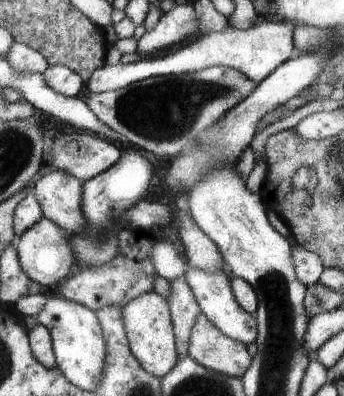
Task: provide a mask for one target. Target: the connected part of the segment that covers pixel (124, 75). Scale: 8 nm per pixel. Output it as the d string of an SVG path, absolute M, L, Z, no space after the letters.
M262 21L246 30L234 28L229 23L223 31L209 31L204 35L197 34L196 39L182 44L176 50L164 56L142 56L133 63L123 65L104 65L96 70L87 80L87 88L92 93L115 91L129 84L162 75L182 75L208 67L222 65L230 67L235 73L244 74L257 83L263 81L284 61L294 57L293 26L288 23Z

